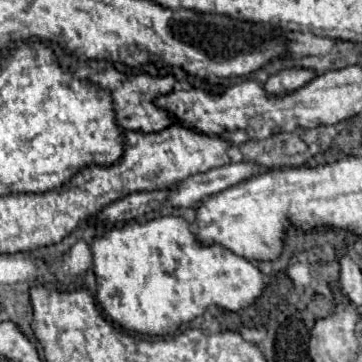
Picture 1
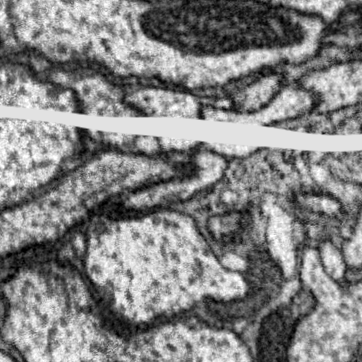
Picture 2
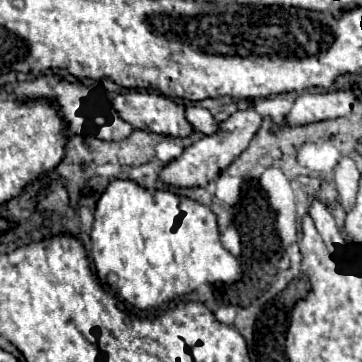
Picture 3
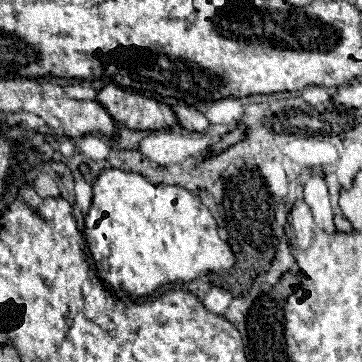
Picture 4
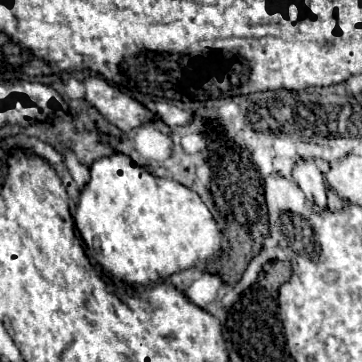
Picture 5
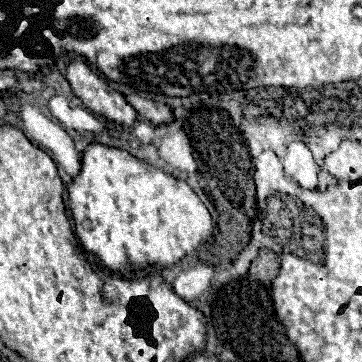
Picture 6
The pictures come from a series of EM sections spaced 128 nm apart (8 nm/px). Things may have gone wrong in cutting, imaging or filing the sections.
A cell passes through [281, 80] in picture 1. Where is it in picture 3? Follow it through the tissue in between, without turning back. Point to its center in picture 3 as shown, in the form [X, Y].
[203, 161]

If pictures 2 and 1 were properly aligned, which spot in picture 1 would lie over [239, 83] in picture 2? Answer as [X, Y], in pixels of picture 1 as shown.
[248, 94]

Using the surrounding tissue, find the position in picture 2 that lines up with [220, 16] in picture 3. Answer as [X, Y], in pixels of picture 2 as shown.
[209, 7]

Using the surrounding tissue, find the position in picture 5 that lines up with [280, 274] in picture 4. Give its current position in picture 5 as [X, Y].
[280, 272]

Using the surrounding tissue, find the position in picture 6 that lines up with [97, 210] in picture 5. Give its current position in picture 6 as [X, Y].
[97, 210]

